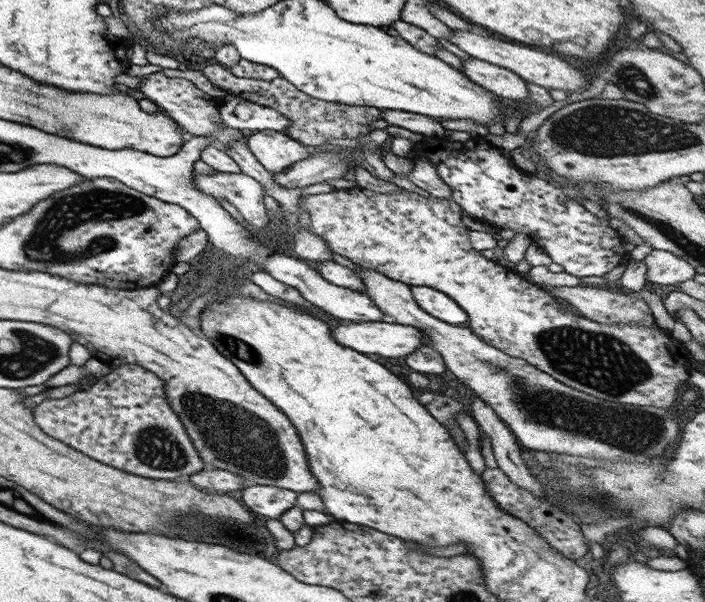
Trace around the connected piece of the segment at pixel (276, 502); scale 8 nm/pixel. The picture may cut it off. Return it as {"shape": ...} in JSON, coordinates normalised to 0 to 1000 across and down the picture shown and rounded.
{"shape":[[[355,804],[343,814],[345,837],[360,852],[377,860],[393,862],[404,847],[420,841],[418,826],[423,819],[391,807]]]}

